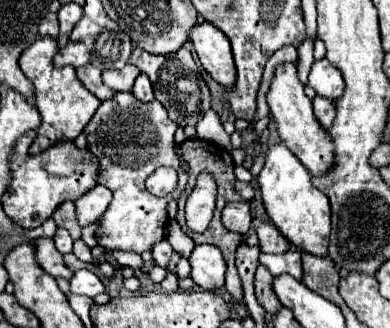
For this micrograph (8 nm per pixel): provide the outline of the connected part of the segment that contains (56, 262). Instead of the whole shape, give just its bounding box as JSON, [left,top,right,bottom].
[33,237,73,279]

